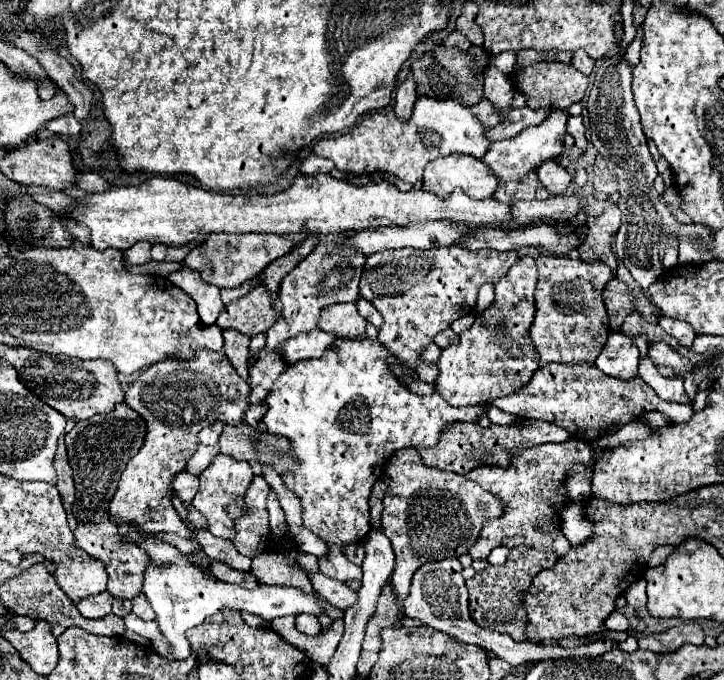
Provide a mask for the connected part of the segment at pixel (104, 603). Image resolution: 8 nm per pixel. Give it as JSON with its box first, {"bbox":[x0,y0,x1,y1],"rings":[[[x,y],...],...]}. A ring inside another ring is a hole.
{"bbox":[78,590,112,618],"rings":[[[104,590],[96,596],[90,596],[88,600],[80,600],[78,610],[84,618],[102,618],[112,612],[112,596]]]}

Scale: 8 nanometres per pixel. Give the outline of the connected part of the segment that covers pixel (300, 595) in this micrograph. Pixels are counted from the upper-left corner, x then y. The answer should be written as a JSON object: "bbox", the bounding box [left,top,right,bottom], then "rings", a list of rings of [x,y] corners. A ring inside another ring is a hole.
{"bbox":[128,526,324,660],"rings":[[[128,526],[128,534],[134,540],[134,544],[140,546],[150,556],[148,570],[144,570],[142,592],[146,594],[148,602],[156,612],[156,622],[160,624],[164,638],[172,644],[170,658],[176,658],[176,660],[188,658],[192,652],[184,636],[186,630],[196,628],[198,624],[204,622],[206,616],[212,616],[222,608],[248,610],[266,620],[274,620],[278,616],[290,616],[290,614],[296,616],[300,612],[324,616],[322,596],[318,592],[310,594],[304,590],[296,590],[296,586],[268,586],[268,584],[258,584],[254,590],[248,590],[238,584],[228,584],[214,578],[208,568],[202,568],[190,562],[186,554],[180,554],[180,550],[176,550],[174,546],[168,546],[168,542],[160,542],[154,534],[148,534],[138,526]]]}

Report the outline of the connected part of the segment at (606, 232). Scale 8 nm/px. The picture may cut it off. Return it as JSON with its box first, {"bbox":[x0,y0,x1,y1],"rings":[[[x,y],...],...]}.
{"bbox":[578,204,622,268],"rings":[[[612,204],[609,208],[604,208],[600,216],[588,216],[586,224],[590,228],[584,244],[578,248],[580,258],[586,262],[602,260],[608,266],[616,268],[616,256],[612,254],[613,237],[617,233],[621,224],[622,212],[617,204]]]}

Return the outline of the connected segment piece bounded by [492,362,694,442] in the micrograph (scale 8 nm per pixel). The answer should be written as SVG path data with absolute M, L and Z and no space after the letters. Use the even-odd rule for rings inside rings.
M548 364L534 372L528 386L520 388L516 394L508 394L492 402L508 414L520 418L546 420L568 430L570 438L580 438L586 442L616 434L624 424L640 418L644 412L658 410L668 414L674 424L688 422L694 414L692 404L678 404L662 400L640 376L632 382L620 382L620 378L608 378L596 370L596 364Z

